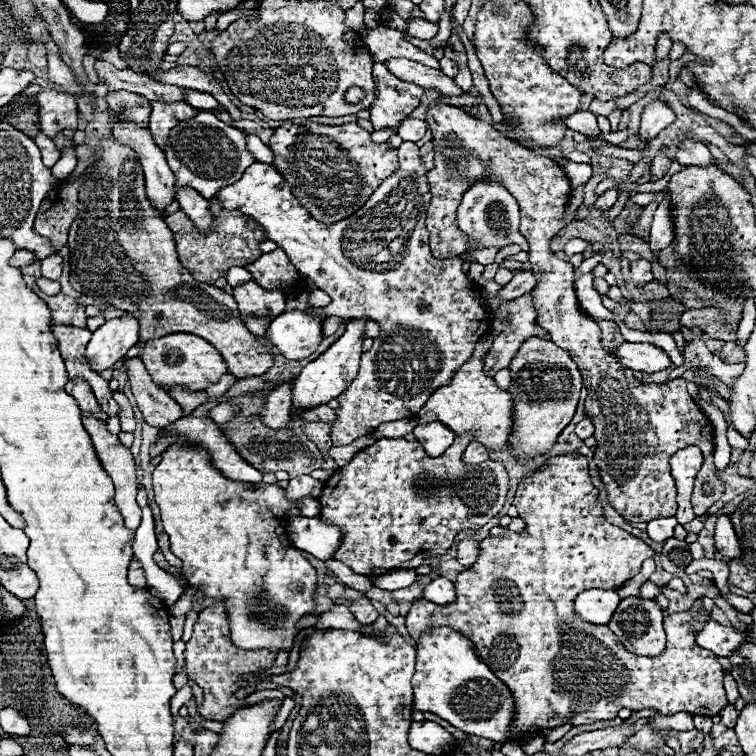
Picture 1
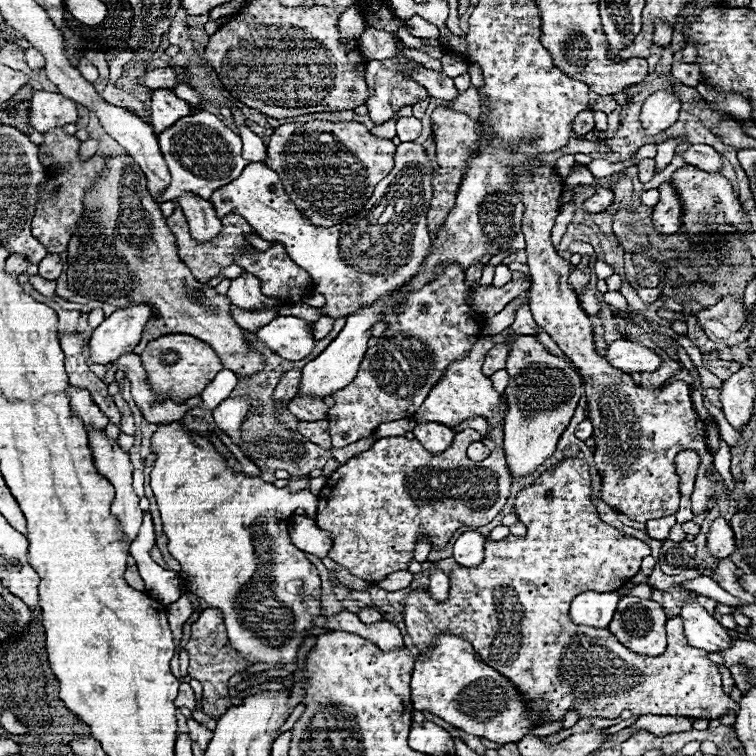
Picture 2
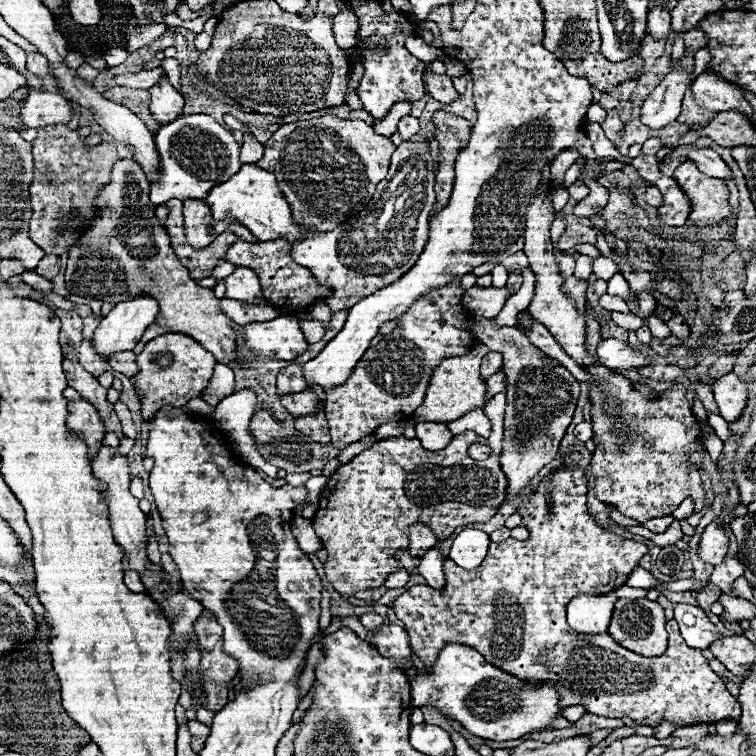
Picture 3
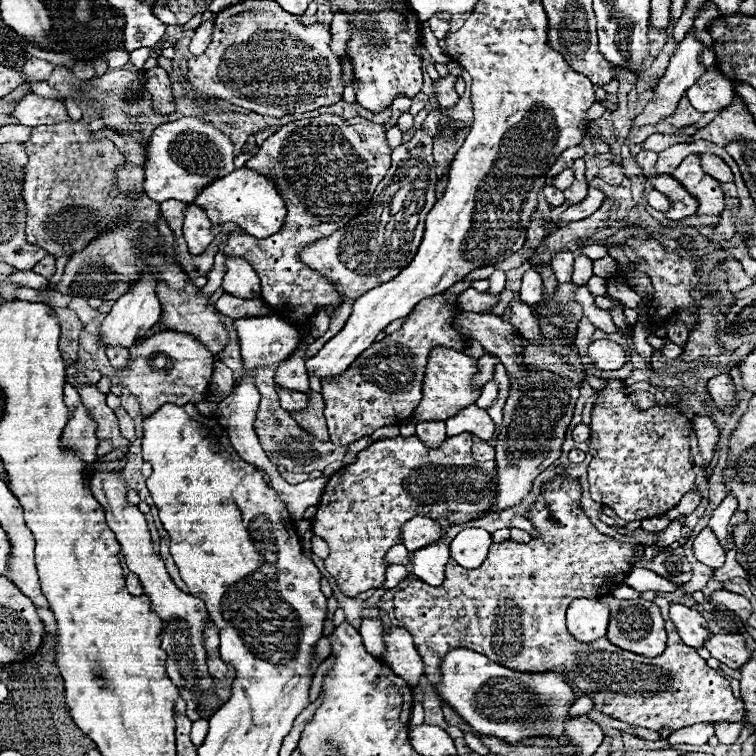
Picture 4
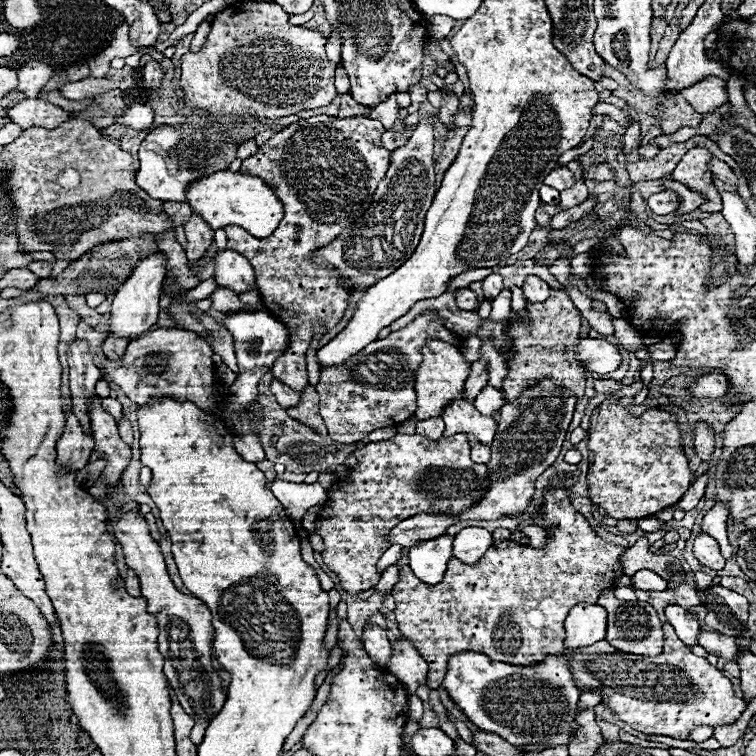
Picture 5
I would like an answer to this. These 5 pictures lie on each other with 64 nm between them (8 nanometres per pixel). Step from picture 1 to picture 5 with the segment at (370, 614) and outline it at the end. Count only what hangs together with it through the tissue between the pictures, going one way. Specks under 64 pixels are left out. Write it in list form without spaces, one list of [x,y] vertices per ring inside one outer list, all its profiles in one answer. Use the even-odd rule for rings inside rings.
[[[368,624],[368,626],[364,628],[362,640],[364,640],[364,650],[368,652],[368,656],[372,658],[372,662],[374,662],[376,666],[380,666],[380,668],[386,670],[388,660],[390,660],[390,656],[392,656],[392,644],[390,644],[390,640],[388,640],[388,634],[386,634],[382,628]]]

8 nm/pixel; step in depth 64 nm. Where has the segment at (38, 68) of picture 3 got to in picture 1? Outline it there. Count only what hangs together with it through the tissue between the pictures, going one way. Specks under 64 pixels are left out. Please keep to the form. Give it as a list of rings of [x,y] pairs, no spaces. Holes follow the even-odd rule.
[[[30,42],[28,46],[28,62],[36,68],[44,68],[46,66],[46,48],[40,42]]]

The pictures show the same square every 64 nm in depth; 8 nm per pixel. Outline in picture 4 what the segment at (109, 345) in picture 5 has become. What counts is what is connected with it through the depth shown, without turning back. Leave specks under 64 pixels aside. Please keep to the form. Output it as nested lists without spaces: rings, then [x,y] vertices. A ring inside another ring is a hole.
[[[108,346],[108,348],[106,348],[106,356],[108,356],[108,360],[112,362],[114,368],[126,368],[126,362],[128,362],[128,348],[122,348],[122,346]]]

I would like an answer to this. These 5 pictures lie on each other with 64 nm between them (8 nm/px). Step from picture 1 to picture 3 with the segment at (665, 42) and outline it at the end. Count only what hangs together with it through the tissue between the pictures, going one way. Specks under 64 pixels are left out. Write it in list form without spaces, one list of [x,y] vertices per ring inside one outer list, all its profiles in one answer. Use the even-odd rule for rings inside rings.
[[[652,8],[648,14],[648,32],[660,40],[660,38],[668,38],[670,34],[670,10],[666,8]]]

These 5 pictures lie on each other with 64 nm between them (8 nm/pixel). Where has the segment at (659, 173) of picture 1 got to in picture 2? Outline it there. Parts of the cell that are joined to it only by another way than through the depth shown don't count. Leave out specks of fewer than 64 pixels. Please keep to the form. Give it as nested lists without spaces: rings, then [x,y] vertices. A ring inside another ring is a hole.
[[[676,138],[658,144],[658,154],[654,156],[654,160],[656,160],[656,170],[658,170],[658,172],[670,164],[670,160],[672,160],[672,150],[674,150],[676,146],[678,146]]]

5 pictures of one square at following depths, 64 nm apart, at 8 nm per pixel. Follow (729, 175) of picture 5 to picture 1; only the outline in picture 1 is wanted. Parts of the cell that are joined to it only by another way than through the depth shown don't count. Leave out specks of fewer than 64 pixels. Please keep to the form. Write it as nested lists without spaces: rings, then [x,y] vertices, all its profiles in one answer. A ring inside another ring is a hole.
[[[684,140],[678,144],[676,160],[682,166],[712,166],[714,164],[708,146],[702,142],[692,142],[692,140]]]

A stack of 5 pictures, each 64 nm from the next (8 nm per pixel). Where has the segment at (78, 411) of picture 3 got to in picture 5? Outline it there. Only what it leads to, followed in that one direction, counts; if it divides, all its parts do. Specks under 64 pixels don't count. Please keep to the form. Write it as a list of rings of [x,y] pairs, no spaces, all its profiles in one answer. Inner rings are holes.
[[[68,416],[62,436],[56,444],[56,462],[66,470],[82,470],[94,450],[92,436],[86,436],[74,416]]]

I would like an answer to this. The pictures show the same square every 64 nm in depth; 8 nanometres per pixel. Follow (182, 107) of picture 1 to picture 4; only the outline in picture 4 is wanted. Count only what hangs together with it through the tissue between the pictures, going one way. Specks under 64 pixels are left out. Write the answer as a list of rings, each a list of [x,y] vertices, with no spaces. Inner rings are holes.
[[[154,66],[146,70],[146,80],[144,80],[144,90],[148,90],[152,94],[152,102],[154,108],[160,114],[168,114],[174,110],[174,100],[172,100],[172,92],[170,92],[170,80],[164,68]]]

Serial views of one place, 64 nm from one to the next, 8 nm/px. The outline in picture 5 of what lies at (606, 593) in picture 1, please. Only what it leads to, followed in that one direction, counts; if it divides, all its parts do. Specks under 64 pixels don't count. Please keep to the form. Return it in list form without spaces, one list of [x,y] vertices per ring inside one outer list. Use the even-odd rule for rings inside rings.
[[[578,604],[570,610],[564,630],[564,646],[568,652],[592,646],[594,642],[604,640],[606,610],[598,604]]]

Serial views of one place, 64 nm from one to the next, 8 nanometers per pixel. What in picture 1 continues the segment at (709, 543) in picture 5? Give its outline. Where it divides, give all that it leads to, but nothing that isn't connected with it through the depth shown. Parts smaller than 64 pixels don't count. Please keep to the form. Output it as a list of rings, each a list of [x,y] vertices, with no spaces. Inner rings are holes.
[[[720,516],[714,526],[714,546],[716,546],[716,552],[726,560],[742,554],[738,538],[734,534],[734,528],[732,528],[732,522],[728,516]]]

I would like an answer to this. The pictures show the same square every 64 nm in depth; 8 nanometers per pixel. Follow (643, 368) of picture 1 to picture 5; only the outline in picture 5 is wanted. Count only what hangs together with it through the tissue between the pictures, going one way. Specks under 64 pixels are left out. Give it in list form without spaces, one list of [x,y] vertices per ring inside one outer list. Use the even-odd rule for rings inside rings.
[[[580,338],[576,342],[574,358],[582,362],[582,366],[588,372],[594,372],[594,374],[614,372],[622,362],[620,348],[614,344],[608,344],[602,338]]]

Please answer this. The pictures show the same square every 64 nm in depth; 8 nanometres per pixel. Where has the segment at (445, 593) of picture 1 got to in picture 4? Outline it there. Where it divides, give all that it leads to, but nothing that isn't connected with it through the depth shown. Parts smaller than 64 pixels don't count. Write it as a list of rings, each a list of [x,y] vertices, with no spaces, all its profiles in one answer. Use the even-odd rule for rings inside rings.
[[[442,540],[432,542],[424,548],[412,552],[412,568],[414,576],[430,586],[438,586],[444,580],[444,566],[450,560],[450,546]]]

